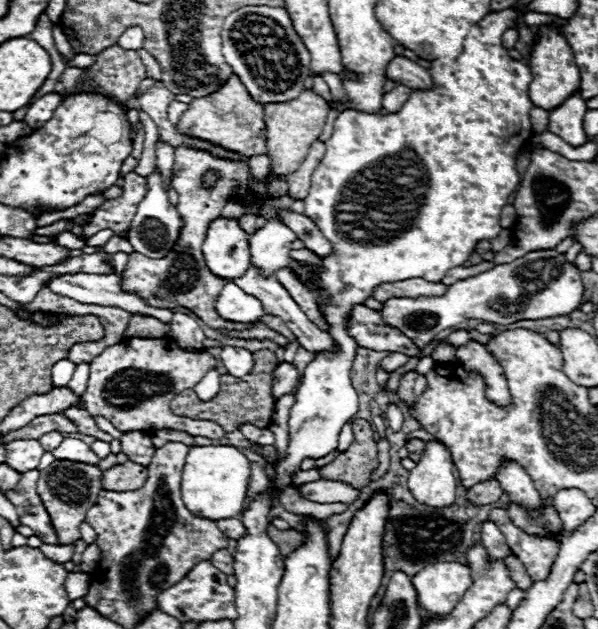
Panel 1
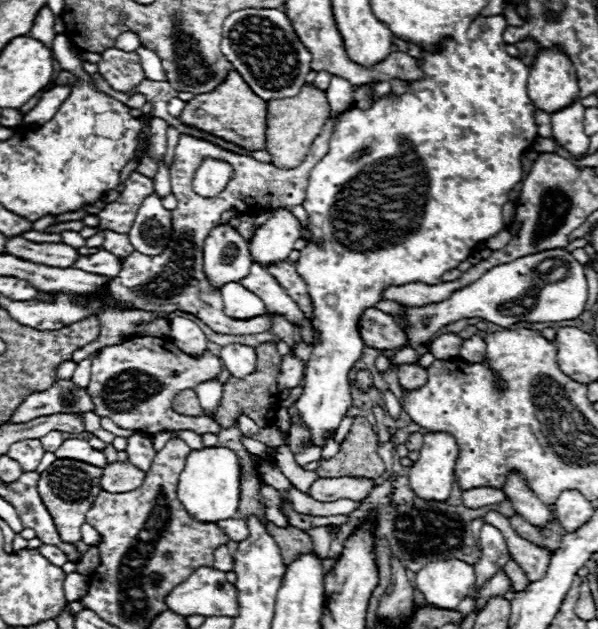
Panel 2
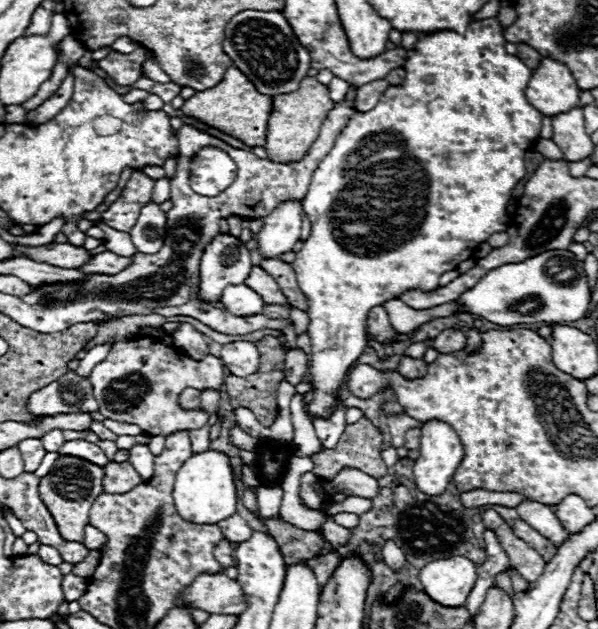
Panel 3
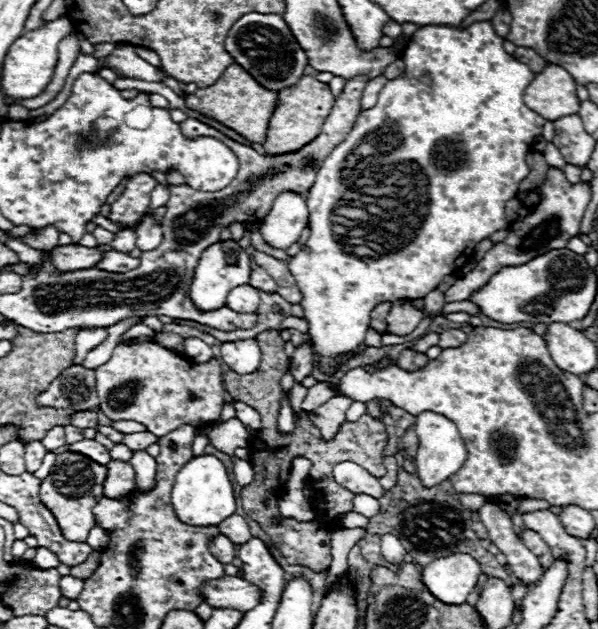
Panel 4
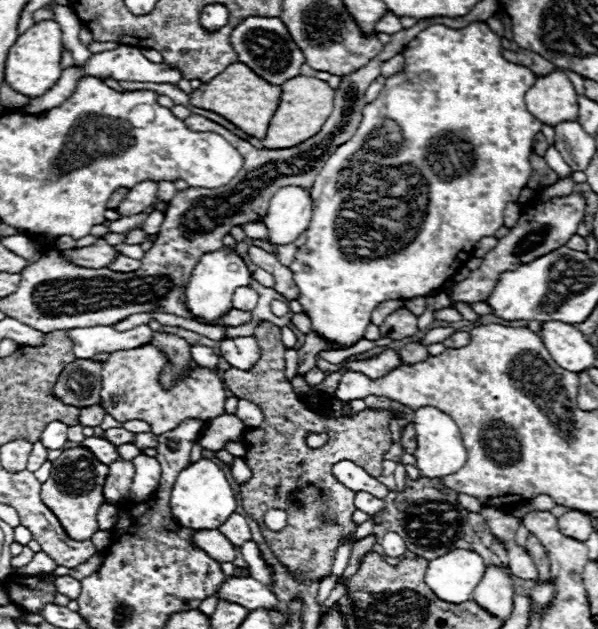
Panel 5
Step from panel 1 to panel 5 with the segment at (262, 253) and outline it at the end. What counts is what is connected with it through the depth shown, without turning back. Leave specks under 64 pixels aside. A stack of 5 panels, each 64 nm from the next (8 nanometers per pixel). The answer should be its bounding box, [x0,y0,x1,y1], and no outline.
[262,186,310,246]

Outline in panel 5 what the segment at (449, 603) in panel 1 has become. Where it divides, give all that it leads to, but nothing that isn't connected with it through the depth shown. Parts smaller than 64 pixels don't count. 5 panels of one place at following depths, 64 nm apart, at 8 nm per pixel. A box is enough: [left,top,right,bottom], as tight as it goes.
[426,550,484,604]

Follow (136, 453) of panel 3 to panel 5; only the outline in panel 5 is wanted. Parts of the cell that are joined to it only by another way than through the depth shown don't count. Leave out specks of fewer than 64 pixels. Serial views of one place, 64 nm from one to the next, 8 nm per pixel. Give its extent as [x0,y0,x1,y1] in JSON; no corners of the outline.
[130,454,160,502]

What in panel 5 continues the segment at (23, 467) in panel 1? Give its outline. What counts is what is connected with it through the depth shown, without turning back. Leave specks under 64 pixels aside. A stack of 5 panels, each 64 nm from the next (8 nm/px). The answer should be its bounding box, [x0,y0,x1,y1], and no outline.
[28,442,46,472]

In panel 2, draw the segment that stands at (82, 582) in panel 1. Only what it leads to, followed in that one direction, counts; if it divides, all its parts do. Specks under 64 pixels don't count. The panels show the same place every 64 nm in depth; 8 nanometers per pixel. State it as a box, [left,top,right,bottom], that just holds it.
[64,572,88,602]

